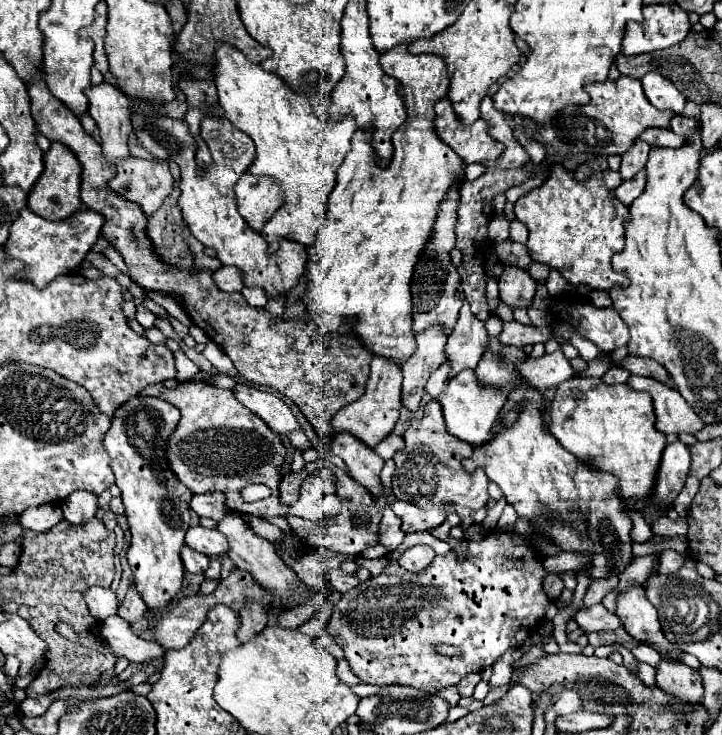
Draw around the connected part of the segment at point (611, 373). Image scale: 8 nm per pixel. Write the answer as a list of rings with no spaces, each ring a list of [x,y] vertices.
[[[613,365],[605,375],[603,375],[603,381],[605,383],[609,383],[609,385],[613,385],[613,383],[627,383],[627,379],[631,377],[631,373],[629,371],[625,371],[625,369],[621,369],[621,367],[617,367],[617,365]]]

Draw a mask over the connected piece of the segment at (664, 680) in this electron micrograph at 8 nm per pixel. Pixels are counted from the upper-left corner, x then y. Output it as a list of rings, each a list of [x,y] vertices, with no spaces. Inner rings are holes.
[[[661,661],[657,667],[657,687],[683,705],[699,705],[703,701],[701,675],[683,663]]]

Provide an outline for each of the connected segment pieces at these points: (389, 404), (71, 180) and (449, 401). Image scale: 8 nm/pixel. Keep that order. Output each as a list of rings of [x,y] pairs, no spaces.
[[[373,357],[371,375],[367,379],[367,387],[365,387],[363,397],[359,401],[343,407],[343,411],[335,413],[333,431],[335,433],[349,433],[373,449],[387,435],[391,435],[391,431],[399,419],[399,407],[401,407],[401,367],[397,363],[393,363],[391,359]]]
[[[51,143],[51,149],[45,153],[43,163],[45,163],[45,169],[39,175],[39,179],[35,181],[35,185],[31,187],[27,207],[35,215],[41,215],[43,219],[49,219],[49,221],[67,219],[67,217],[71,217],[81,207],[81,199],[79,199],[81,167],[79,167],[79,161],[61,143]]]
[[[447,361],[429,377],[429,383],[427,383],[427,393],[431,397],[435,397],[439,403],[441,403],[441,409],[443,409],[443,417],[445,417],[445,423],[447,423],[447,431],[473,445],[473,447],[479,447],[479,445],[485,445],[489,443],[497,431],[503,431],[507,427],[511,427],[511,423],[515,423],[515,419],[519,417],[521,413],[521,407],[515,405],[511,407],[505,415],[501,415],[503,411],[503,405],[511,393],[511,385],[503,385],[503,387],[491,387],[491,385],[483,385],[477,381],[475,377],[475,371],[473,369],[467,369],[467,371],[461,371],[459,375],[455,375],[455,379],[447,379],[449,371],[447,371]]]

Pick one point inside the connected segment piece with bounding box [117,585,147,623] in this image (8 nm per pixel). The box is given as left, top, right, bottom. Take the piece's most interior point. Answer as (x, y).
(132, 609)

